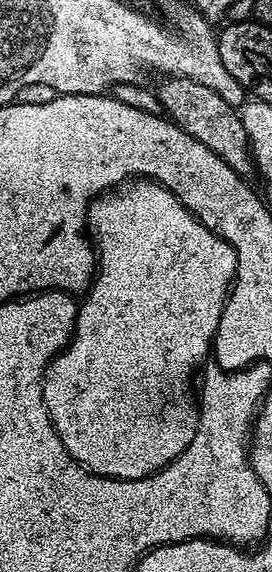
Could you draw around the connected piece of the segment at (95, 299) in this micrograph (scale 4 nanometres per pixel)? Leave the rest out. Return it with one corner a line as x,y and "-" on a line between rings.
135,179
114,191
96,197
91,202
91,208
87,210
87,227
97,250
97,272
82,298
84,301
79,305
75,334
71,336
71,342
47,364
47,370
43,372
43,402
62,445
71,457
99,477
132,481
163,469
171,461
175,461
193,441
199,422
199,406
196,390
191,390
191,380
194,377
196,380
197,370
208,360
212,352
215,332
221,323
221,315
227,306
229,290
235,279
237,255
235,248
225,238
214,233
208,225
204,225
200,218
194,217
179,202
177,195
150,179

